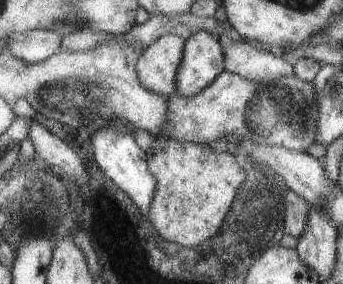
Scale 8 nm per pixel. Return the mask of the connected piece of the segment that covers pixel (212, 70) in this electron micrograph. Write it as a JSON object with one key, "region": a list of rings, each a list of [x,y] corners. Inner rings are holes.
{"region":[[[200,30],[186,39],[185,54],[176,78],[176,94],[192,98],[200,94],[208,85],[212,85],[224,71],[225,54],[222,52],[218,37]]]}

